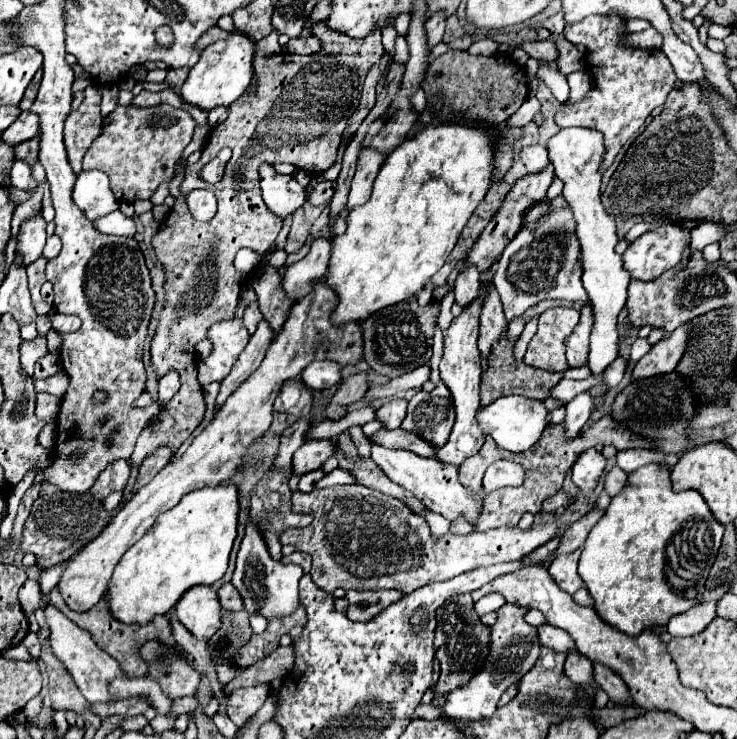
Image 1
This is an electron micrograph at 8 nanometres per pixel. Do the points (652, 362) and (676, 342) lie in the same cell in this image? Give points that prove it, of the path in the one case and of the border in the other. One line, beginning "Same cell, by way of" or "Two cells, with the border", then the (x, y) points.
Same cell, by way of (662, 353)

